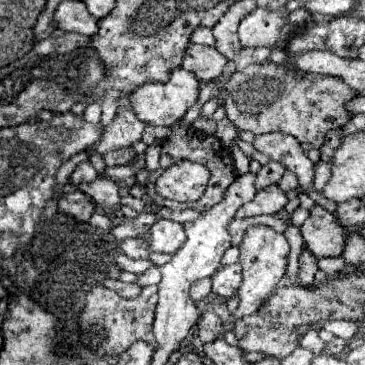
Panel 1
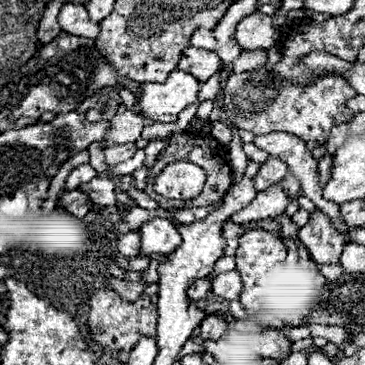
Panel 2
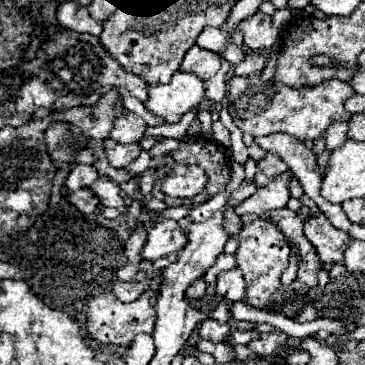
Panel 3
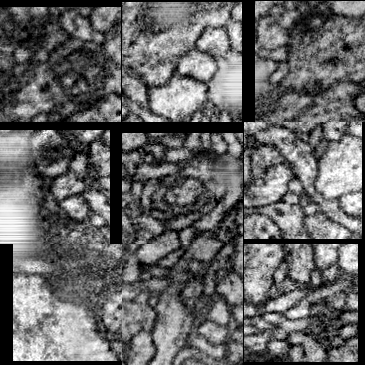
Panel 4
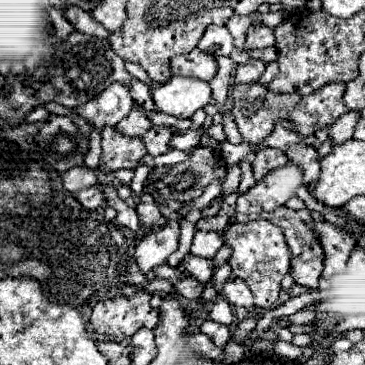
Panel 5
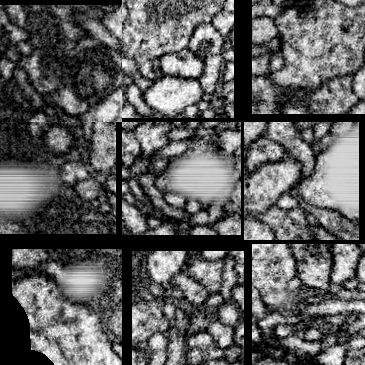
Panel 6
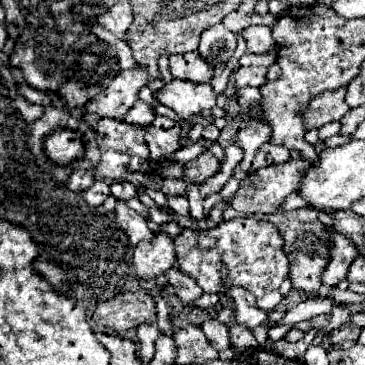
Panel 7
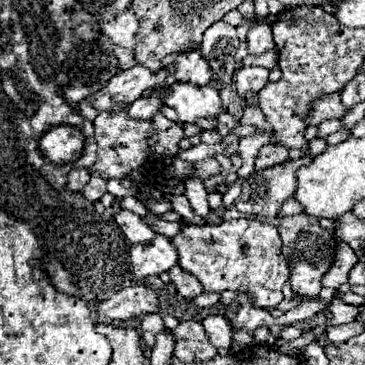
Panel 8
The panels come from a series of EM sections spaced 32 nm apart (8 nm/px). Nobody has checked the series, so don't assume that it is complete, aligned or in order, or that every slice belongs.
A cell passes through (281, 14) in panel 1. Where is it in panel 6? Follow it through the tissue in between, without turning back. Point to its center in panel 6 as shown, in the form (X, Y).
(262, 30)

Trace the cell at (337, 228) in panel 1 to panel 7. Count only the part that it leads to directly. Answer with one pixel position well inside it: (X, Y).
(343, 253)

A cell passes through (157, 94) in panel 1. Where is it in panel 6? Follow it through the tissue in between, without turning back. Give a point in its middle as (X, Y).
(173, 96)

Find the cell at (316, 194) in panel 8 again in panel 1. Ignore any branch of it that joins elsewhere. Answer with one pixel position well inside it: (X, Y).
(364, 163)

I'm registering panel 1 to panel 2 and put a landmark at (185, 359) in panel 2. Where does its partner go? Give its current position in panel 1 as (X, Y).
(182, 360)

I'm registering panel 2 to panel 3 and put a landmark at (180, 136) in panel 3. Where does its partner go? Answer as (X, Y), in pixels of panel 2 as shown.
(178, 134)

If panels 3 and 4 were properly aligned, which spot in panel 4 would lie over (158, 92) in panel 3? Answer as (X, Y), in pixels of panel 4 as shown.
(156, 94)

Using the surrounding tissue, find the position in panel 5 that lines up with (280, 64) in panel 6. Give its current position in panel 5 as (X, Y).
(275, 74)

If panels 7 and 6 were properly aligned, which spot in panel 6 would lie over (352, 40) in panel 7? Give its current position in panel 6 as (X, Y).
(356, 28)

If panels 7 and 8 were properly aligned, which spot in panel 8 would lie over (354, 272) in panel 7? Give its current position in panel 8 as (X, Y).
(354, 274)

